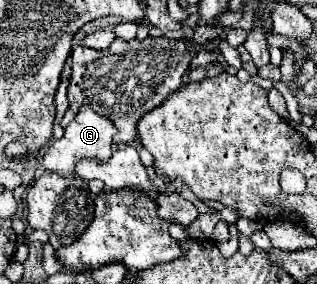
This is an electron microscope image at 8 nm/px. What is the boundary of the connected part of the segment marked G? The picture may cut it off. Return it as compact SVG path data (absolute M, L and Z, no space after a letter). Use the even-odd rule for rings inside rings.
M80 108L80 112L76 114L76 118L66 126L64 136L60 140L56 140L46 156L42 158L42 166L50 172L62 174L62 176L74 176L74 168L82 158L98 158L98 160L108 160L112 156L112 138L116 134L116 126L112 124L112 120L108 120L106 116L100 116L98 112L94 112L92 108Z

